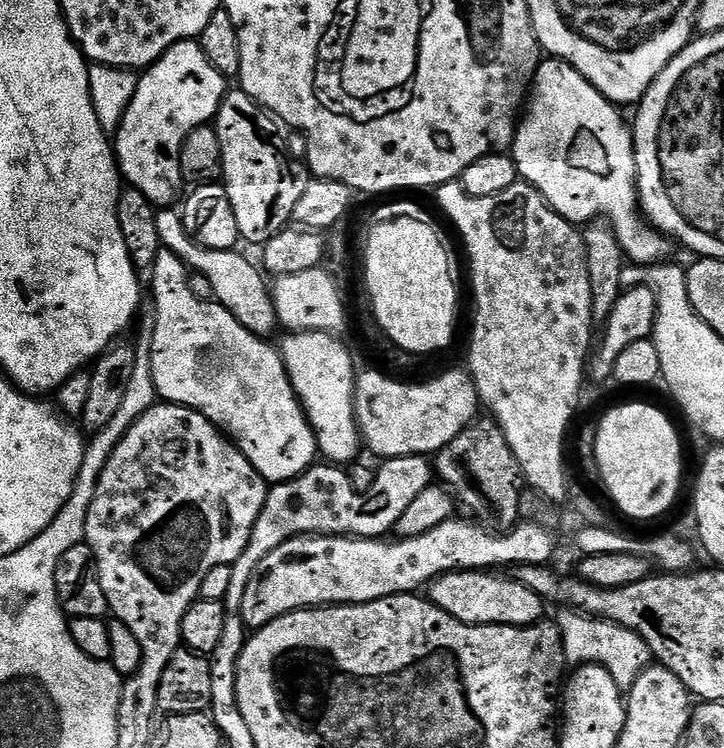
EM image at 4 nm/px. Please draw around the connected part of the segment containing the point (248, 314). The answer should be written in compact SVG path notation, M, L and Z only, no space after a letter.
M160 210L156 213L158 238L161 245L188 265L192 272L210 278L210 286L214 286L215 303L220 304L226 310L230 310L230 314L234 314L234 318L238 318L238 322L242 322L242 326L246 326L246 330L250 330L255 336L271 337L271 332L278 328L278 321L269 285L267 283L264 285L264 280L266 281L265 273L257 265L256 269L240 253L240 250L203 248L199 242L193 240L184 228L183 215L179 211L172 211L176 210Z

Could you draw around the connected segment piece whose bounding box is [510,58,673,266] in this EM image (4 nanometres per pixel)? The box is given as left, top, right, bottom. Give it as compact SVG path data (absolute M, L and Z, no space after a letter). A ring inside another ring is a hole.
M555 58L541 59L510 155L516 161L519 179L538 189L545 202L562 218L577 226L587 226L603 218L616 231L625 257L633 265L663 264L671 257L668 255L672 252L673 241L652 227L641 209L640 194L636 191L634 132L629 125L628 128L624 125L620 112L621 109L607 100L582 73L574 70L574 66Z

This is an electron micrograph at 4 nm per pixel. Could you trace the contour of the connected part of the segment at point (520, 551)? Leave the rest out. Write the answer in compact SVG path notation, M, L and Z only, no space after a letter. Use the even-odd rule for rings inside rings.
M453 518L442 522L442 526L434 526L434 530L426 530L426 534L418 534L418 538L357 538L355 536L296 536L293 540L282 542L282 546L278 546L270 554L266 554L266 558L262 558L262 562L256 567L256 573L252 576L252 581L246 586L246 594L242 598L242 606L240 607L240 617L244 620L245 629L255 630L266 626L270 622L274 622L274 618L282 618L291 612L297 612L303 608L322 608L330 604L365 604L366 602L374 602L381 600L387 596L402 596L405 594L416 594L421 591L420 587L431 585L432 581L437 580L439 576L444 576L448 572L471 572L473 570L500 570L503 564L512 564L511 566L519 566L521 564L542 564L547 565L548 560L556 552L556 540L553 529L542 528L537 524L529 524L527 522L517 523L516 527L511 530L496 531L489 530L487 527L481 526L479 523L473 522L468 518Z

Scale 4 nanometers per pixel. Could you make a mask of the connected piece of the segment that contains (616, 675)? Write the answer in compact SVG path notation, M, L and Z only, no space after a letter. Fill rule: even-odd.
M560 610L557 613L554 619L564 639L564 658L569 665L600 664L622 690L632 688L638 674L649 667L650 653L646 642L634 630L609 620L597 620L595 616L586 616L582 612Z

